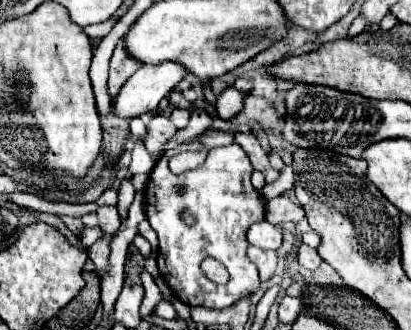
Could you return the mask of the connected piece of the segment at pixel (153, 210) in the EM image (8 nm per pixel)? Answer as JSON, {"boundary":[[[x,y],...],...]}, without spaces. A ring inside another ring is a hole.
{"boundary":[[[182,143],[176,149],[166,151],[158,159],[144,189],[144,211],[160,241],[160,277],[168,283],[172,295],[192,307],[200,305],[210,309],[226,309],[236,305],[240,299],[252,295],[260,287],[258,271],[246,259],[246,231],[252,223],[264,219],[266,199],[250,183],[252,165],[240,145],[210,149],[206,161],[200,167],[182,175],[174,175],[168,169],[168,161],[172,155],[180,151],[200,149],[204,149],[202,143]],[[182,213],[190,213],[194,217],[194,223],[178,225],[178,217]],[[206,257],[220,261],[228,269],[230,281],[226,285],[214,285],[202,275],[200,263]]]}

